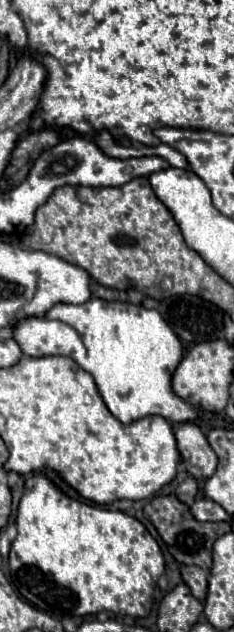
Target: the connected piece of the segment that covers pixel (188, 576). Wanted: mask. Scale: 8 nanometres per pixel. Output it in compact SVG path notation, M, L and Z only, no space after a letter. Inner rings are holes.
M184 565L182 567L182 579L184 583L190 587L192 595L198 599L198 601L204 601L206 599L206 587L208 587L208 581L206 581L206 573L196 567L196 565Z

